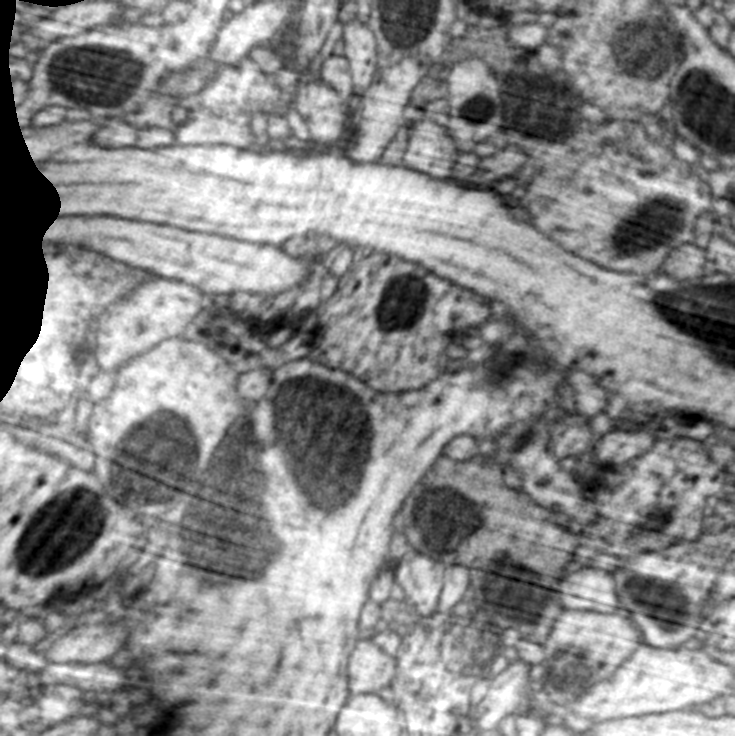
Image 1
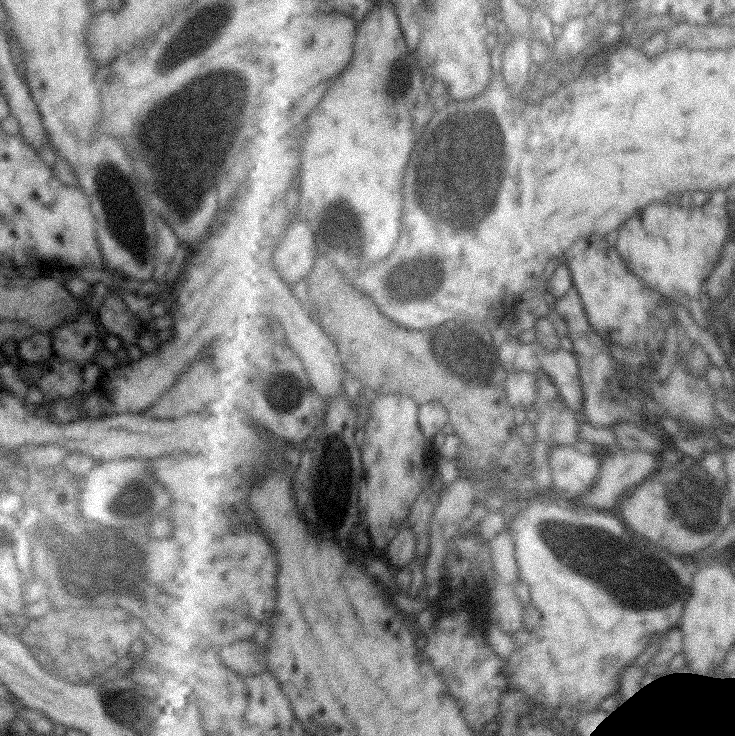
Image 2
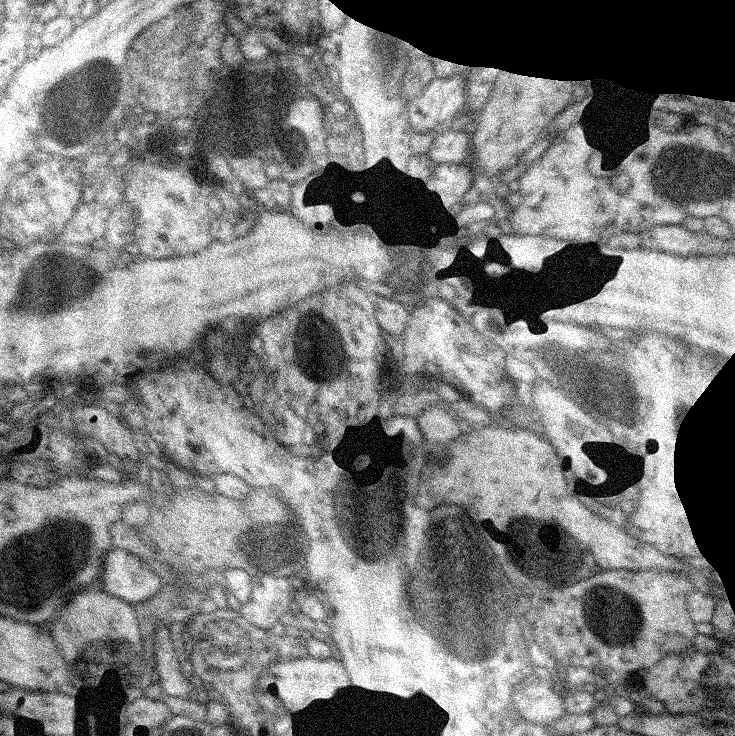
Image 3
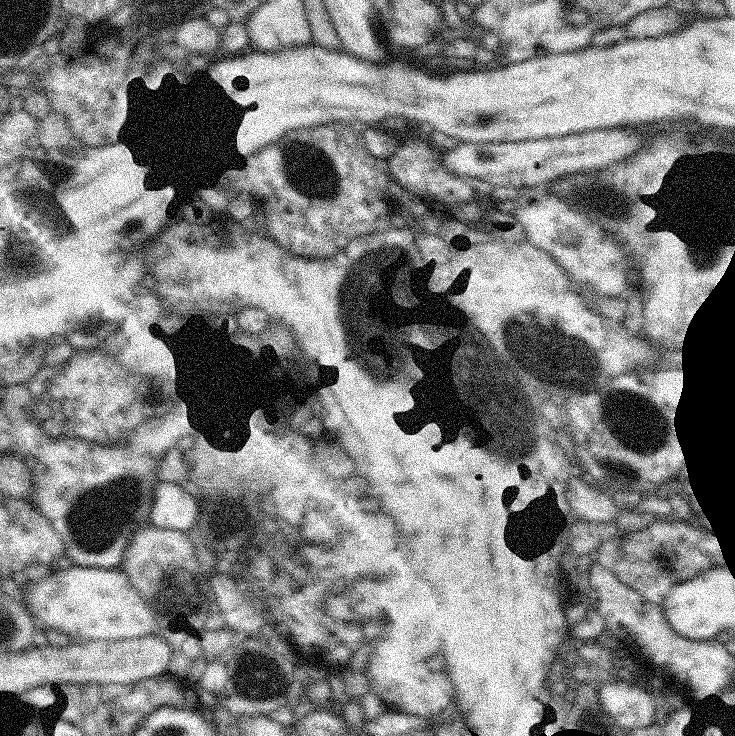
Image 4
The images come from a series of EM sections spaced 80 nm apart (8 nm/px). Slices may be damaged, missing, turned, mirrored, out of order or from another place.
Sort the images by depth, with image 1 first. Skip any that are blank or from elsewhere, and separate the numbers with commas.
1, 4, 3, 2

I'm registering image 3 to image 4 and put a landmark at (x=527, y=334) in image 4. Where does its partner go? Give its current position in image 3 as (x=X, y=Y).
(x=524, y=527)

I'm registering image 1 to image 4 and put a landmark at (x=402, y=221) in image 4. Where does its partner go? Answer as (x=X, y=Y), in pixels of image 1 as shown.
(x=303, y=351)

